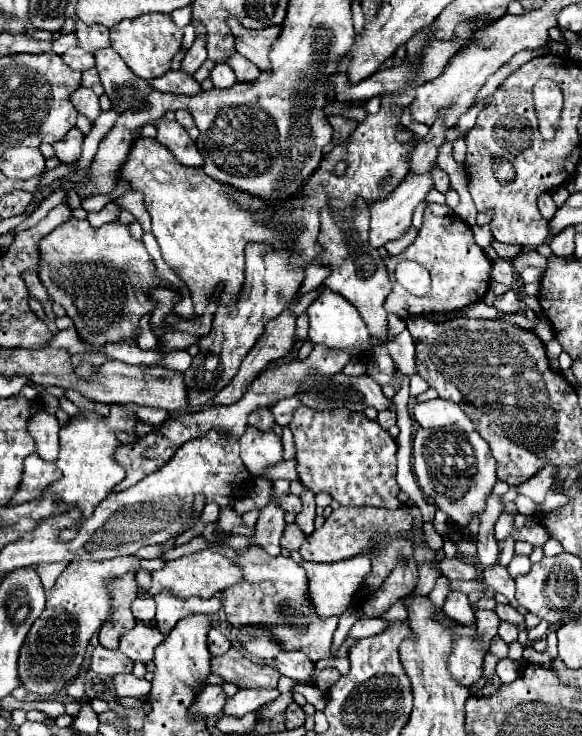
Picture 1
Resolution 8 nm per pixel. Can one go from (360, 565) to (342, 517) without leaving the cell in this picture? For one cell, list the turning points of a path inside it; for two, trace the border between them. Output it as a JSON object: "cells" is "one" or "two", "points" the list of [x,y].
{"cells":"two","points":[[303,560],[316,563],[343,561],[347,558],[354,558],[370,549],[373,545],[373,538],[378,533],[387,534],[389,537]]}

